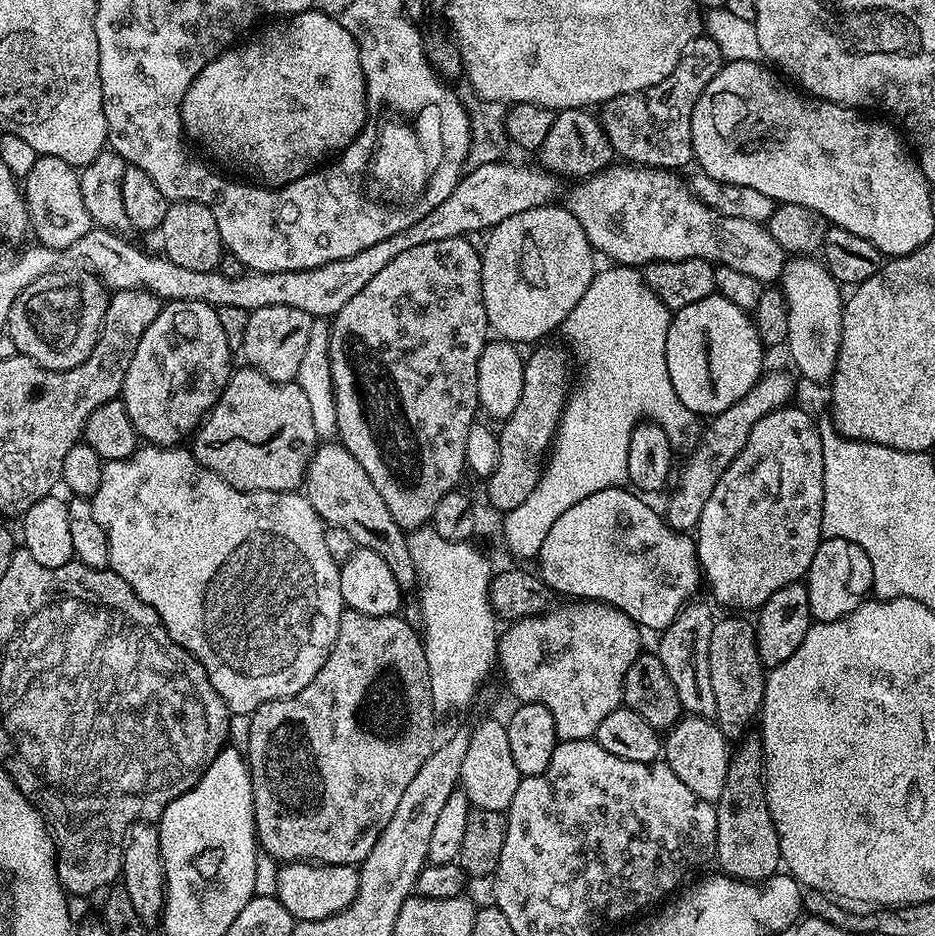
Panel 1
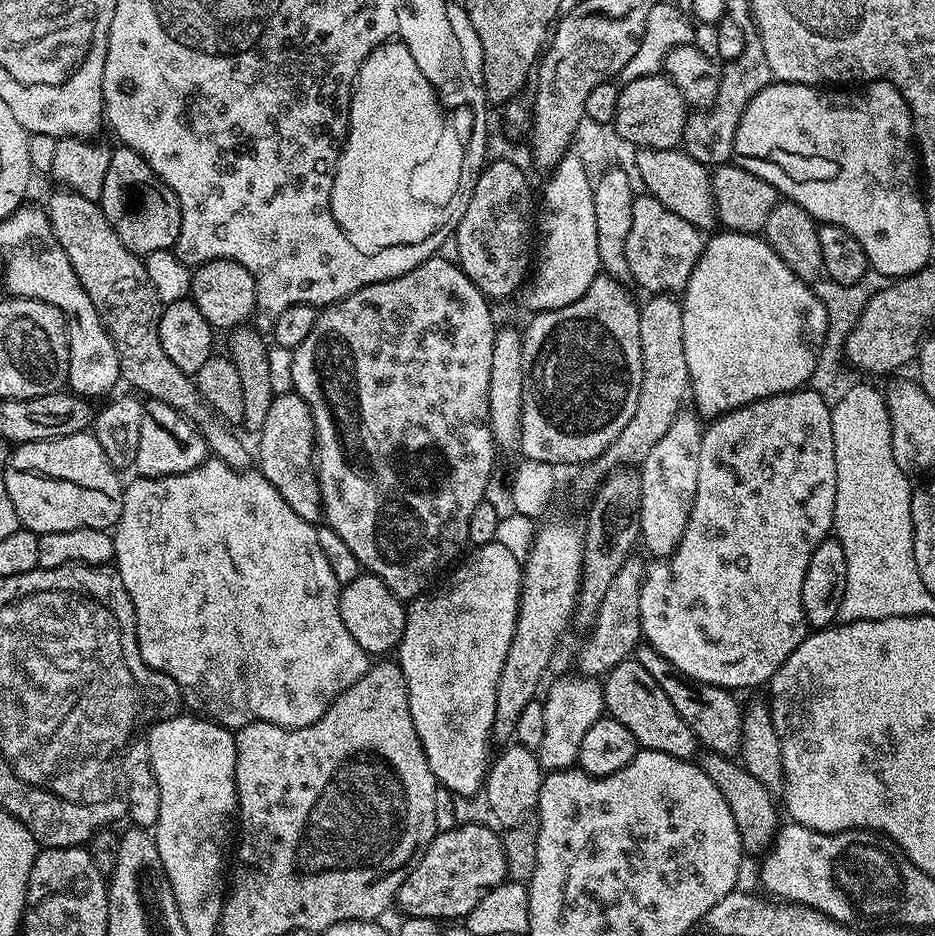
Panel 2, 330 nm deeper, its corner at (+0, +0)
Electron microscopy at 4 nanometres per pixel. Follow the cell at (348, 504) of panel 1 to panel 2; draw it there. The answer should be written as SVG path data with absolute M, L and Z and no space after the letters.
M295 390L281 396L273 395L270 410L266 413L266 422L259 430L258 439L260 439L260 452L258 448L258 471L260 475L267 478L270 486L274 486L274 490L278 490L278 494L282 494L282 498L286 498L286 506L290 506L290 510L294 510L294 514L298 514L298 518L316 524L323 517L324 503L320 497L320 484L316 480L314 467L316 427L312 421L312 411L308 403Z

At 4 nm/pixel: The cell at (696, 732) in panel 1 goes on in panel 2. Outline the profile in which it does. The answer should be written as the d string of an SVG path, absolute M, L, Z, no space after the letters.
M635 658L623 660L618 666L614 666L603 677L604 706L607 715L622 722L630 734L634 734L637 745L644 750L658 750L662 754L670 754L679 760L692 760L697 755L698 741L690 730L690 726L674 710L674 702L666 698L666 690L642 670L642 666Z

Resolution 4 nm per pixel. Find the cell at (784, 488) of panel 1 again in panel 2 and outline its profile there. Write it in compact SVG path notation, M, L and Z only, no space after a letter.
M805 386L794 392L783 392L765 400L755 400L753 404L715 417L705 427L702 454L698 454L698 494L690 510L690 522L686 522L686 534L682 534L682 542L678 542L676 551L667 557L666 562L657 563L660 564L657 568L648 566L644 570L644 584L640 587L640 635L643 643L658 649L683 676L688 676L691 680L729 690L767 685L778 666L782 666L782 662L786 662L786 658L790 658L790 654L798 650L810 631L802 610L802 578L806 578L810 554L814 554L817 546L829 539L833 531L837 486L832 409L812 387Z

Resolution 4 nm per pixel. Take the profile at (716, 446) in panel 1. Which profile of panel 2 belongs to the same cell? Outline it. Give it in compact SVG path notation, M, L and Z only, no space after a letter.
M639 555L629 556L626 562L622 562L622 570L618 570L614 582L610 582L610 590L602 597L602 606L598 606L596 621L593 622L590 631L587 633L588 641L580 648L580 653L576 656L576 664L581 673L593 678L603 678L614 666L618 666L623 660L629 659L635 653L641 643L640 635L640 587L644 584L645 561L638 558Z

